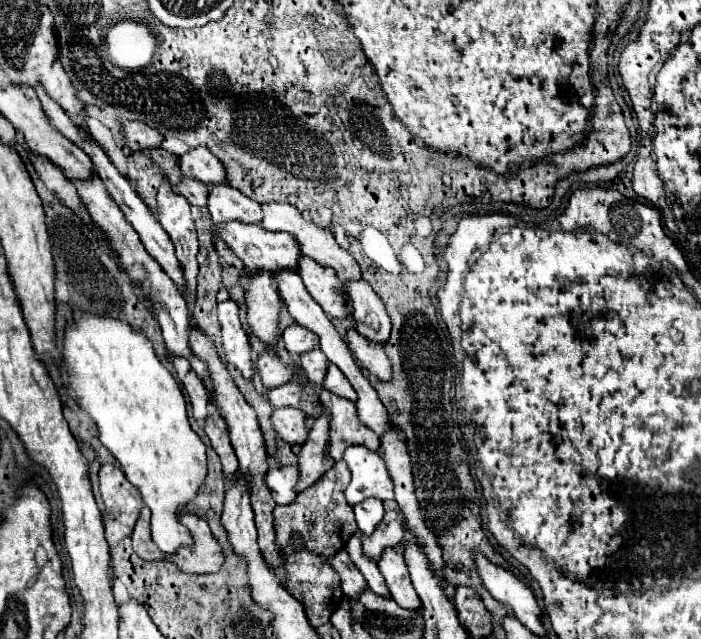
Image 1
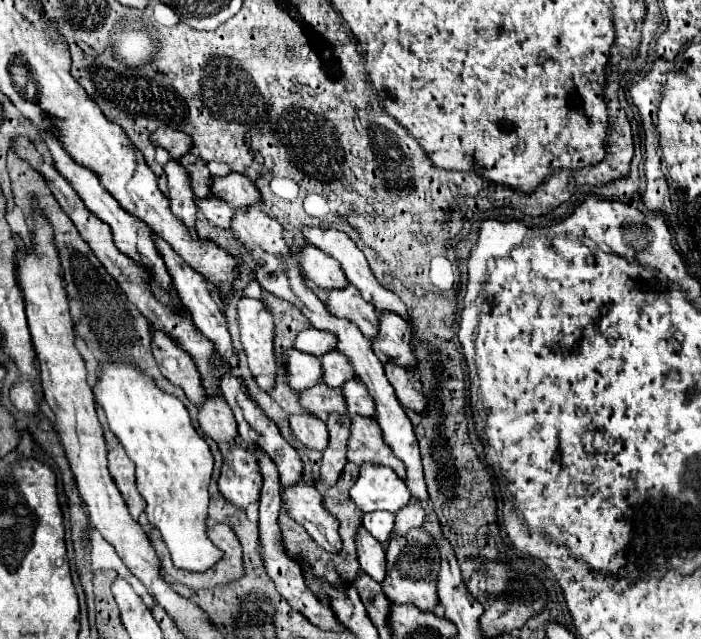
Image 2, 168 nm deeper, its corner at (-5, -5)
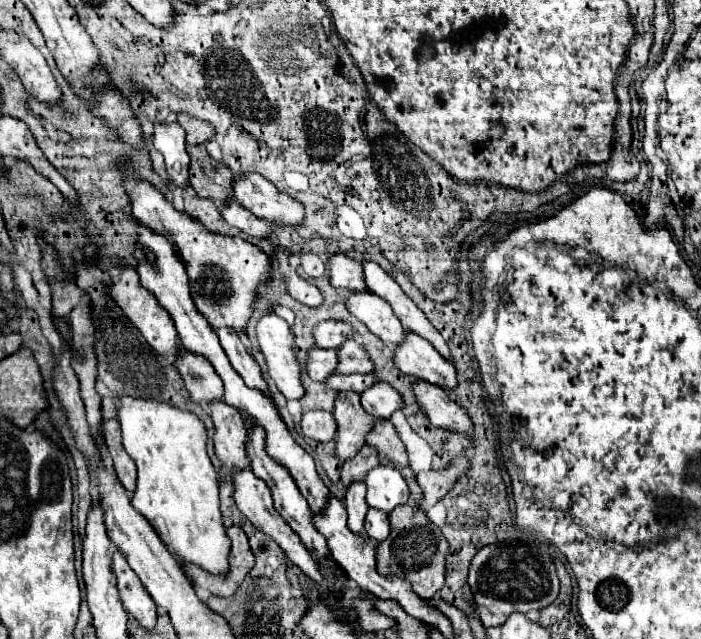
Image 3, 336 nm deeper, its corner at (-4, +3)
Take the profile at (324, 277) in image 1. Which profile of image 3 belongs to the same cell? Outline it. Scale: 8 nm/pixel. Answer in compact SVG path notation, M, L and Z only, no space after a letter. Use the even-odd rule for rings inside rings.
M353 291L345 301L351 315L363 321L371 333L385 343L399 343L403 339L403 325L393 315L391 307L371 291Z

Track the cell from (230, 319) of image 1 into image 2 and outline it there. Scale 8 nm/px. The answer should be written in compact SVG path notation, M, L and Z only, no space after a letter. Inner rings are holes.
M244 297L238 305L240 339L248 355L248 365L264 391L276 383L276 355L274 355L274 319L272 313L258 301Z

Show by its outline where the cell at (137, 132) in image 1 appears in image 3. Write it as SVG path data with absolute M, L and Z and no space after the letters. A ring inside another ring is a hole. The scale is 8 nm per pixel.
M179 113L177 123L185 129L187 133L187 143L197 145L197 143L207 143L213 137L213 127L201 119L193 119L189 115Z

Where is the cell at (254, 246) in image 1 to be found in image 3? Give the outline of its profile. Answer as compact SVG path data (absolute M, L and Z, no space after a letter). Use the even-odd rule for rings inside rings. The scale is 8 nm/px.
M333 253L329 257L329 281L333 287L343 287L349 291L367 287L363 283L363 269L355 259L347 257L345 253Z

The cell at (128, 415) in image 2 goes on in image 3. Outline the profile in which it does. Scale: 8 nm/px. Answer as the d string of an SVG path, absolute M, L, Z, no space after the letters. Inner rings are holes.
M119 397L119 423L123 433L123 447L137 465L137 489L133 493L133 507L151 523L161 541L171 551L189 563L195 563L211 573L227 571L227 555L231 541L225 535L225 525L219 511L219 481L207 455L207 429L197 415L173 407L171 403L155 403L151 399Z

